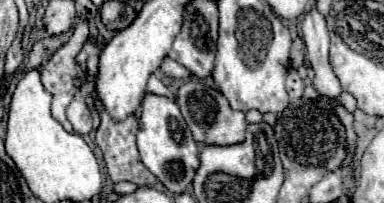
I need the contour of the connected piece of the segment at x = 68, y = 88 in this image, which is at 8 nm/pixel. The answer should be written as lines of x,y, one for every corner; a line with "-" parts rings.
80,21
72,37
42,67
42,85
46,87
48,93
54,95
52,115
64,125
66,131
72,131
72,125
66,119
66,107
78,93
80,69
76,65
76,55
82,51
86,39
88,39
88,25
86,21

